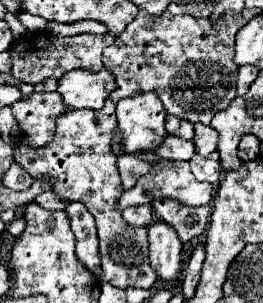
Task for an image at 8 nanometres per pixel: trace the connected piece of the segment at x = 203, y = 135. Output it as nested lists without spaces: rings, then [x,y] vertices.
[[[195,124],[193,128],[195,128],[195,136],[193,136],[195,150],[201,156],[215,152],[217,150],[217,132],[211,126],[203,126],[203,124]]]

